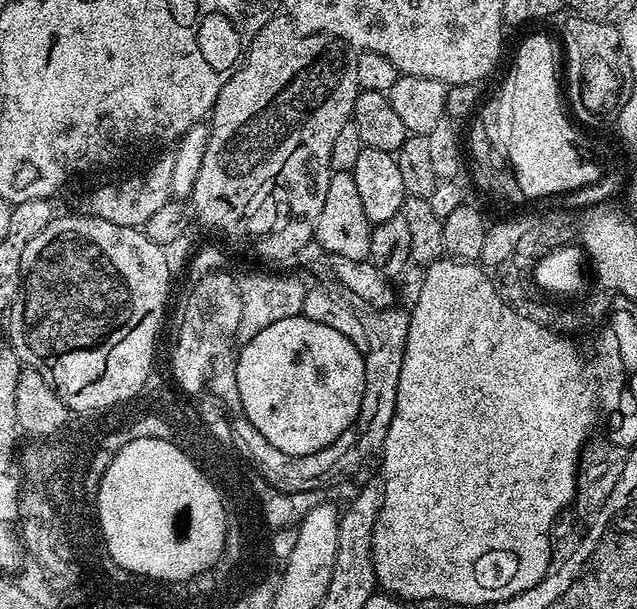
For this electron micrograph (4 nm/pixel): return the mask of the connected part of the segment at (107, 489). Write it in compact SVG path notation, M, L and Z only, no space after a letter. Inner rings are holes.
M165 442L127 444L111 460L95 497L95 517L109 555L123 568L145 570L147 576L185 578L201 566L209 566L221 550L221 526L217 526L217 502L213 490L201 482L201 474Z

